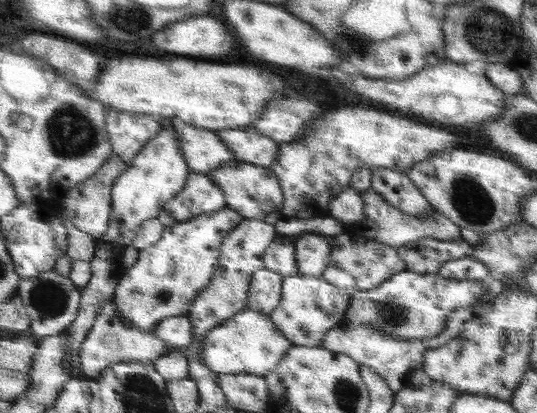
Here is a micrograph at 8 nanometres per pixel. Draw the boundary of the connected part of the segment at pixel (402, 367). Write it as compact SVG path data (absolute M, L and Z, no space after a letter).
M488 290L482 296L481 301L477 301L475 304L472 304L472 306L450 311L446 329L438 334L437 337L394 338L392 335L384 333L378 326L360 322L356 323L356 325L350 325L348 327L338 326L326 331L320 347L337 354L344 354L352 358L355 362L358 362L361 366L372 369L397 393L406 386L410 373L422 370L423 357L425 356L426 350L434 350L447 344L449 340L452 340L452 338L462 332L465 321L469 321L480 315L483 306L488 306L490 303L493 303L493 300L497 298L497 296L498 295L491 296Z

